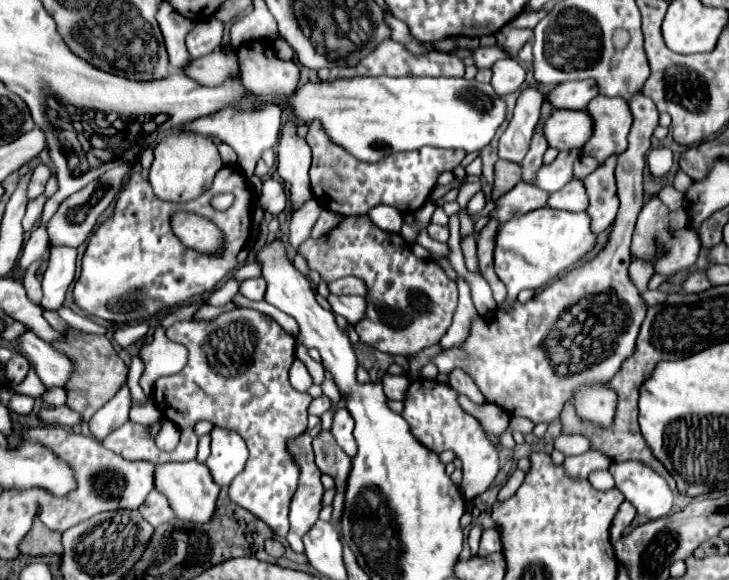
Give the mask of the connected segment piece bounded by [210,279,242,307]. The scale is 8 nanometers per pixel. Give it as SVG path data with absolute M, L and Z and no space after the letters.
M228 279L228 281L218 289L218 291L214 291L214 293L210 295L210 303L216 305L216 307L226 305L234 295L238 295L240 283L242 283L242 281L238 281L238 279Z

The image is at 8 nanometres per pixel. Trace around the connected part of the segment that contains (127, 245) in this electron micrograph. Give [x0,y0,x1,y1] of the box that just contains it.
[74,165,256,323]

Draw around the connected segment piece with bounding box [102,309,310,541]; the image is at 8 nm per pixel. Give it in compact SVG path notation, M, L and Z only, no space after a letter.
M238 309L238 313L228 311L206 323L204 321L176 321L174 325L170 325L166 329L166 335L170 341L180 343L188 349L186 367L174 375L160 377L154 383L156 407L162 411L164 417L168 417L180 429L178 447L172 453L160 453L156 443L150 439L150 429L146 425L138 425L134 421L128 421L122 427L118 427L116 431L112 431L112 435L108 435L102 441L102 445L106 449L114 451L116 455L120 455L124 459L132 459L132 461L140 461L140 459L150 461L150 463L192 461L192 459L196 459L199 440L194 433L196 421L208 419L218 427L234 429L246 441L246 445L250 449L250 457L248 457L244 471L228 487L228 495L236 505L248 509L252 515L256 515L258 519L268 523L268 527L274 531L274 537L282 541L290 527L288 525L288 505L298 487L298 477L300 477L300 469L294 463L292 455L288 453L286 441L290 437L296 437L306 431L306 425L308 425L306 409L310 405L310 395L294 391L294 387L288 381L288 371L295 360L295 337L288 335L268 315L264 315L260 311L252 311L252 309L246 309L246 313L242 309Z

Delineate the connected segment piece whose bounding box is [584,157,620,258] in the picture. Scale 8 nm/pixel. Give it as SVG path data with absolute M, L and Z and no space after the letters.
M610 157L602 167L598 167L594 173L590 173L584 179L584 187L590 197L590 205L586 209L588 217L592 219L592 232L598 236L596 248L586 258L593 258L604 248L606 239L601 239L603 234L614 221L618 213L618 195L616 195L616 183L610 175L610 167L616 165L616 157Z

